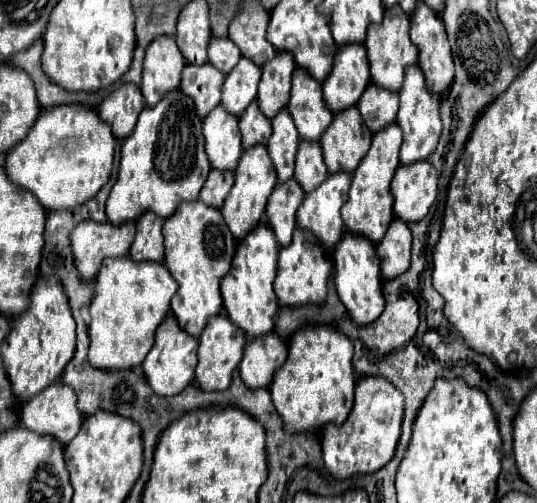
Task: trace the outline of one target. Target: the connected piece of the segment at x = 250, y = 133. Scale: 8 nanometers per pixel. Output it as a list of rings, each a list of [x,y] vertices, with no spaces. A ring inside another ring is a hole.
[[[256,101],[240,115],[240,131],[242,131],[244,149],[268,143],[272,135],[272,125],[270,125],[270,119],[262,115]]]

